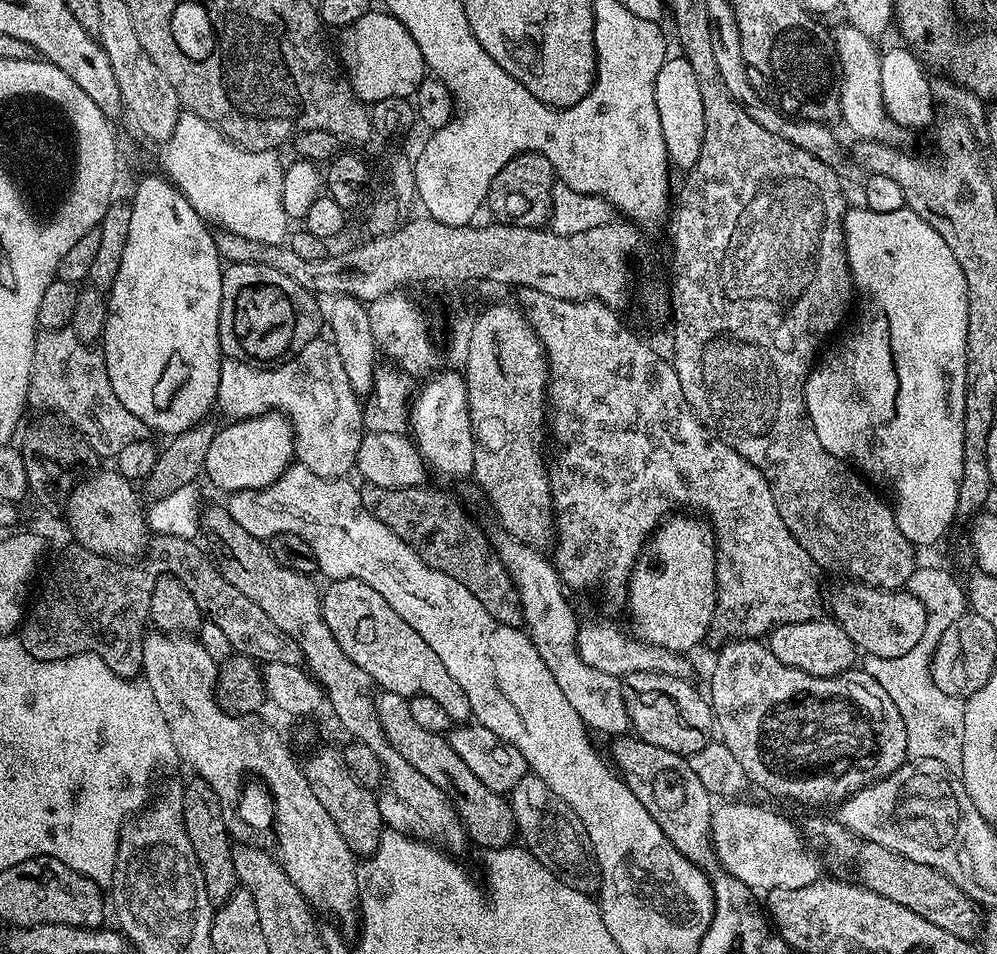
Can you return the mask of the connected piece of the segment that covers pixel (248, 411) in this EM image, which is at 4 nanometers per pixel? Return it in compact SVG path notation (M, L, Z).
M331 339L311 340L297 356L291 357L275 366L257 366L241 360L221 359L218 374L218 394L216 408L228 415L229 421L248 420L252 416L261 416L267 412L280 412L292 424L292 433L296 439L295 459L306 466L318 478L339 480L349 475L356 466L358 446L362 446L365 434L363 422L364 410L361 397L350 386L346 378L346 366L332 345Z

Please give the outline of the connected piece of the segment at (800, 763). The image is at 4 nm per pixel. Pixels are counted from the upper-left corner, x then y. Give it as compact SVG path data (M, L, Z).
M729 639L720 648L716 656L716 665L712 668L712 692L710 691L710 703L714 717L714 728L719 739L728 747L730 754L738 758L742 770L746 770L749 781L753 785L765 788L776 796L785 796L788 800L801 800L804 804L832 804L839 805L840 801L848 799L858 790L870 786L879 780L885 780L894 770L898 770L909 759L907 750L907 738L905 723L902 716L894 706L894 701L878 686L878 682L863 670L843 672L837 676L811 676L802 670L794 670L782 666L778 658L770 651L767 643L760 640L734 640Z

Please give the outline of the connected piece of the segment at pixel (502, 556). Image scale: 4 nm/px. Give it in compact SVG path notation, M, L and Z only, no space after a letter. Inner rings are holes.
M497 531L497 536L491 537L502 566L510 574L516 584L516 593L522 606L523 627L531 636L538 654L542 654L542 662L546 662L550 674L554 674L554 682L566 694L570 706L578 710L578 718L587 724L593 733L605 732L609 738L623 737L629 731L628 711L622 698L620 677L606 674L606 670L594 670L582 662L580 651L576 648L576 612L568 601L569 593L566 585L556 571L555 563L544 557L543 551L531 548L506 531Z

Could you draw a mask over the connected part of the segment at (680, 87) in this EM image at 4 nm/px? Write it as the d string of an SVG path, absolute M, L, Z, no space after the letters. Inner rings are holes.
M683 56L669 57L658 70L655 79L655 101L671 165L675 169L678 167L681 170L692 168L701 157L705 115L702 96L699 93L698 78L695 77L693 66Z

